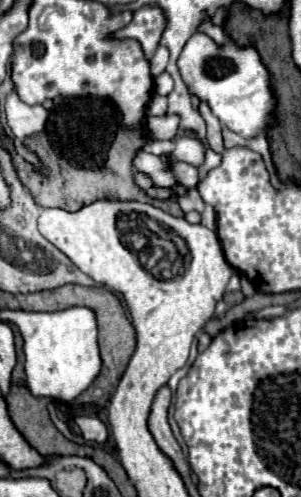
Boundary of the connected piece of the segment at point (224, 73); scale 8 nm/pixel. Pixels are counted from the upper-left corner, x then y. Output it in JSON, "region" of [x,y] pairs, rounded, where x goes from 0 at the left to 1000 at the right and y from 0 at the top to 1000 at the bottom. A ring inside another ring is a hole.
{"region":[[[648,66],[595,115],[595,139],[628,183],[681,199],[734,252],[767,264],[827,280],[914,247],[914,199],[894,179],[894,147],[841,95],[801,99],[774,82],[754,82],[748,95],[721,95],[681,66]]]}

